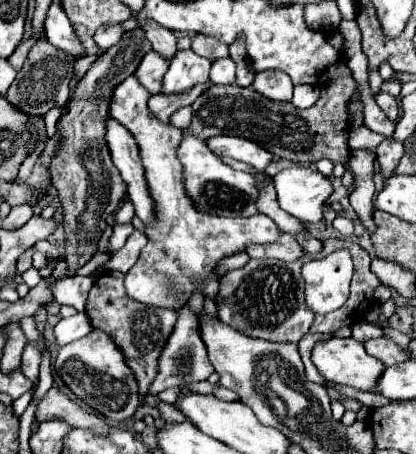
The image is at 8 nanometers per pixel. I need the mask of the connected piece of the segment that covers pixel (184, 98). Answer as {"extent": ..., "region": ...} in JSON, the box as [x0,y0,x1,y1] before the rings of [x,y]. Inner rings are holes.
{"extent":[148,83,212,121],"region":[[[204,83],[204,85],[194,85],[192,89],[186,89],[182,93],[168,93],[168,95],[152,95],[148,101],[150,111],[160,119],[160,121],[168,121],[170,115],[186,105],[192,105],[196,101],[196,97],[206,91],[212,83]]]}

